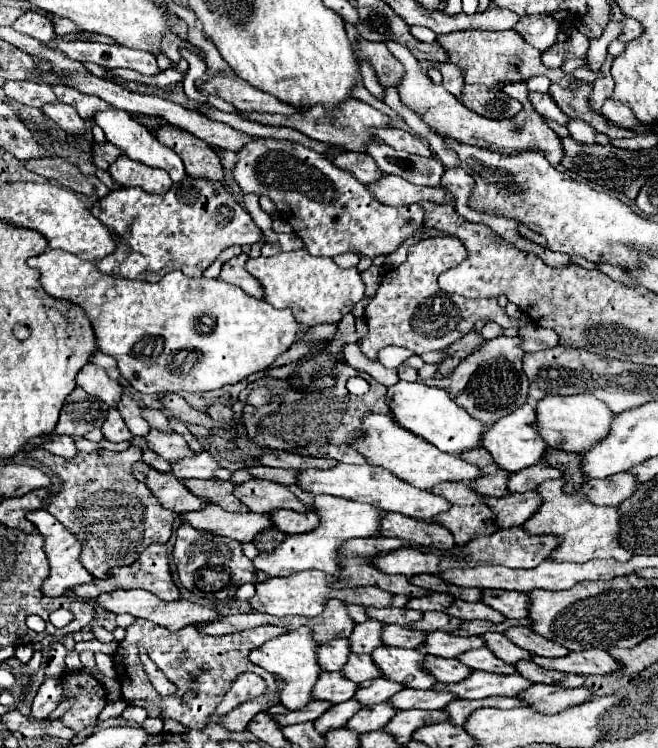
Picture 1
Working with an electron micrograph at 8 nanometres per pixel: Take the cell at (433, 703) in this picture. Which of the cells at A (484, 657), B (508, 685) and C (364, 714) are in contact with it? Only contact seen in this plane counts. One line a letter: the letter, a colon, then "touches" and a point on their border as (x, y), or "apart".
A: apart
B: touches (446, 691)
C: touches (392, 704)

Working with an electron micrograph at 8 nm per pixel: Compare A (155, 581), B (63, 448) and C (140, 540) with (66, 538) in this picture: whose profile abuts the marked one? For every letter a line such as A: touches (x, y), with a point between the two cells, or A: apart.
A: touches (79, 585)
B: apart
C: touches (75, 536)

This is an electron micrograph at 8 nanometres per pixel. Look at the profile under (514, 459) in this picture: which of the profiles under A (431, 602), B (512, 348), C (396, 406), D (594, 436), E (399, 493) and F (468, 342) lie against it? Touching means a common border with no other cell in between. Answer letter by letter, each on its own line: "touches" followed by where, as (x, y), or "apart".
A: apart
B: touches (507, 414)
C: touches (481, 435)
D: touches (537, 427)
E: apart
F: apart

